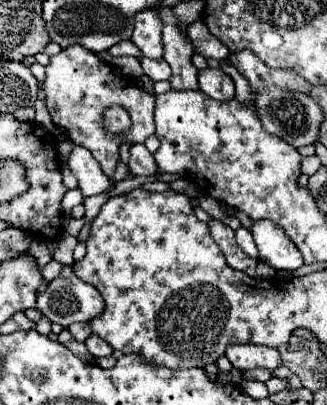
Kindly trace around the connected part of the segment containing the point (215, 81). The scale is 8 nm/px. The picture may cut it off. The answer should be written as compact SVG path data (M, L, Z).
M203 69L199 71L199 87L205 95L217 101L229 101L235 97L235 83L233 79L223 73L221 69Z

